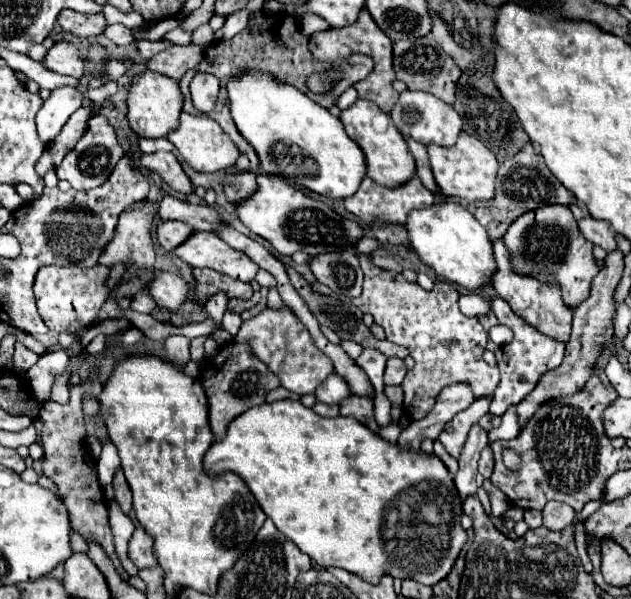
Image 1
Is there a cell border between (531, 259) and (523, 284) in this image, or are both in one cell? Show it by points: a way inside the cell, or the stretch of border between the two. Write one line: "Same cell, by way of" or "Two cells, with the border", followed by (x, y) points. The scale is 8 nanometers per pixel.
Two cells, with the border (508, 245), (509, 251), (512, 253), (512, 262), (520, 274), (532, 274), (539, 281), (553, 282)

